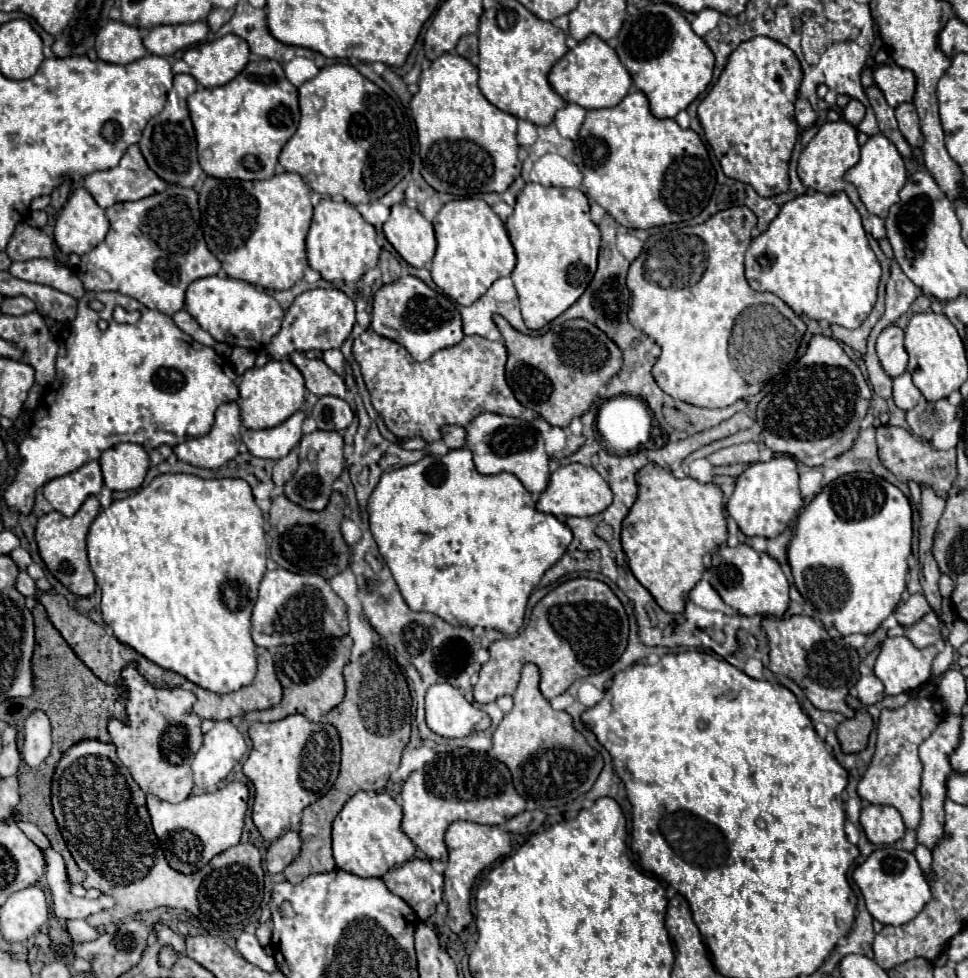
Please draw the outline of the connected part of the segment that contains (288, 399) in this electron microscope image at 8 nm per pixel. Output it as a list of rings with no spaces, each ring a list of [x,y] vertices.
[[[268,361],[264,367],[252,367],[240,377],[240,417],[248,429],[270,429],[284,423],[304,405],[304,377],[288,361]]]

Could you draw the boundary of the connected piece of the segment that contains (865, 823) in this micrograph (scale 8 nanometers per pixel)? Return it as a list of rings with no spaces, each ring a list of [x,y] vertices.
[[[866,805],[860,813],[860,825],[874,845],[892,845],[906,831],[900,813],[888,805]]]

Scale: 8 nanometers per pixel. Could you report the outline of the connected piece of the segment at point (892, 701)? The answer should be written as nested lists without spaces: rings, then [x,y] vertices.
[[[900,693],[900,695],[896,695],[896,697],[884,697],[882,701],[880,701],[880,707],[886,707],[886,709],[898,709],[898,707],[902,707],[906,701],[908,701],[910,697],[906,695],[906,693]]]

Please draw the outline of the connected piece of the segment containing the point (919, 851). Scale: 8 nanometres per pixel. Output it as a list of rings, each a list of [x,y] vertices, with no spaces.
[[[918,843],[916,849],[914,849],[914,857],[916,857],[916,861],[922,865],[924,873],[928,873],[928,871],[930,871],[930,865],[932,865],[932,853],[930,853],[930,849]]]

